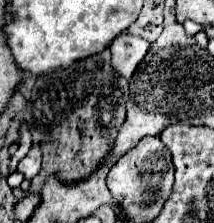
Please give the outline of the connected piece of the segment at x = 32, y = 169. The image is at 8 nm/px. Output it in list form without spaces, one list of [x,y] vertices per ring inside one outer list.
[[[33,145],[31,151],[27,153],[27,157],[23,157],[19,161],[17,171],[21,171],[26,179],[31,179],[31,177],[35,177],[41,171],[41,159],[43,159],[41,145]]]

